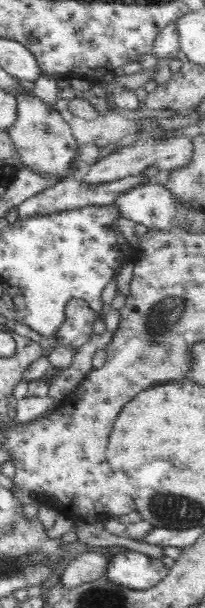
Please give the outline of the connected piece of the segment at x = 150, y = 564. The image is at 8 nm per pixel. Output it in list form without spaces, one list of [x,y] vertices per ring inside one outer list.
[[[126,550],[118,553],[114,558],[110,557],[109,567],[106,568],[105,577],[109,582],[114,582],[117,586],[126,587],[132,590],[147,590],[154,587],[166,578],[168,570],[161,559],[148,557],[144,553],[137,553],[134,550]]]

